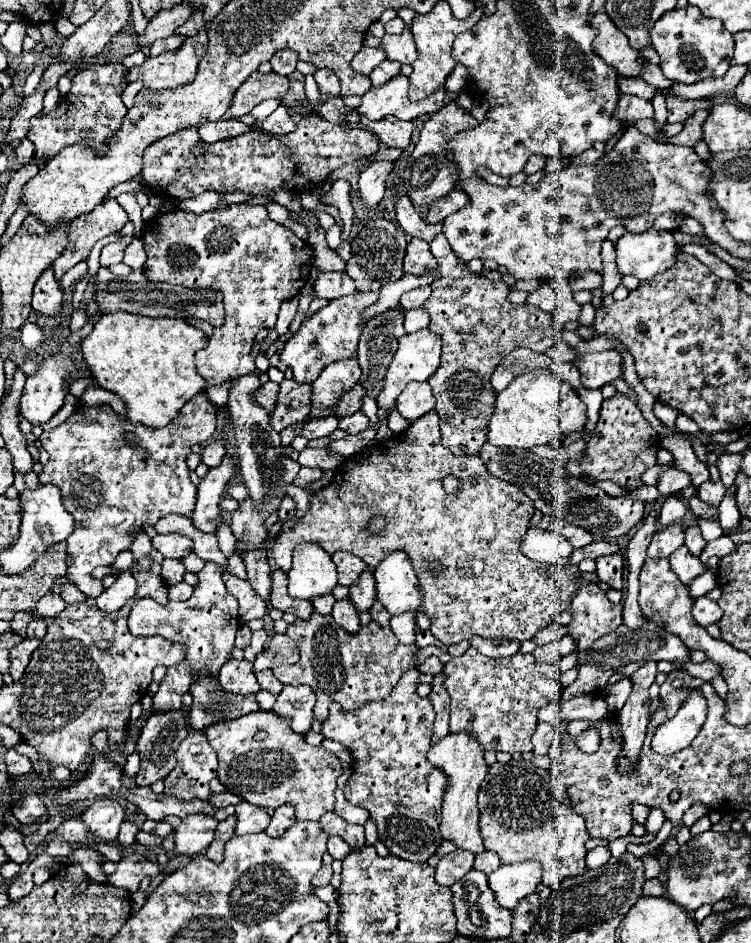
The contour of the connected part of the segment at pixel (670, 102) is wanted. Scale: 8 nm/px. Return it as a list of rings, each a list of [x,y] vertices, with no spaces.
[[[667,96],[667,110],[669,110],[669,116],[667,116],[667,122],[673,124],[673,122],[685,122],[695,110],[701,110],[701,108],[711,108],[711,100],[707,98],[697,98],[697,100],[687,100],[687,98],[679,98],[679,96]]]

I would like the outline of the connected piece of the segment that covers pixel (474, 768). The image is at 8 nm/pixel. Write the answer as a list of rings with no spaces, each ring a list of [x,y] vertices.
[[[447,734],[439,744],[429,748],[429,762],[447,774],[447,788],[443,794],[441,808],[441,824],[439,832],[443,840],[455,842],[459,850],[469,850],[471,854],[481,854],[483,838],[479,834],[479,808],[477,808],[477,792],[487,776],[487,764],[483,760],[483,748],[465,734]]]

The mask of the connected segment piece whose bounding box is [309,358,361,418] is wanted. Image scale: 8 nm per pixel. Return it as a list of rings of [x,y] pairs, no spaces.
[[[357,358],[331,362],[327,368],[323,368],[319,378],[313,382],[313,396],[311,396],[313,404],[309,418],[329,416],[339,396],[347,392],[359,378],[361,378],[361,368]]]

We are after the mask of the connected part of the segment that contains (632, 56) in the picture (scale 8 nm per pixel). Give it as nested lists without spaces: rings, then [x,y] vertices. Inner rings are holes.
[[[597,12],[591,20],[591,24],[599,30],[593,50],[607,60],[607,64],[615,66],[615,70],[623,76],[639,76],[643,68],[641,54],[629,46],[627,36],[611,22],[611,18],[605,12]]]

